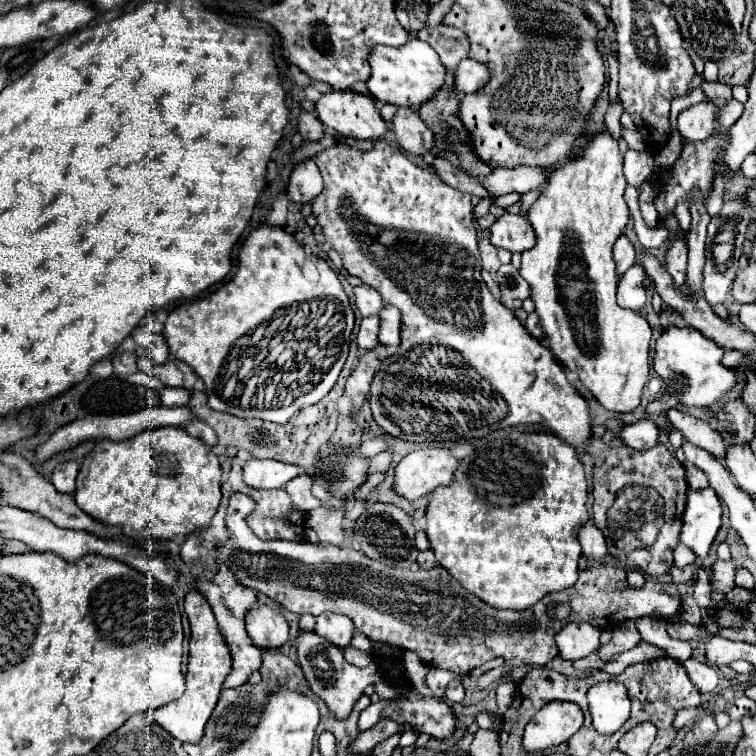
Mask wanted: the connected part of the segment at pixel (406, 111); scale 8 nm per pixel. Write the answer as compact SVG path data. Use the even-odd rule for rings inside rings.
M398 108L392 122L398 146L406 154L424 156L432 150L432 132L422 124L422 118L414 108Z

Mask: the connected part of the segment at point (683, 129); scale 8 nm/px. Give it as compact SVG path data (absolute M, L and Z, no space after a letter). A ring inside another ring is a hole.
M704 100L700 104L694 104L678 114L678 132L684 140L698 142L706 140L714 132L714 122L718 116L718 106L712 100Z

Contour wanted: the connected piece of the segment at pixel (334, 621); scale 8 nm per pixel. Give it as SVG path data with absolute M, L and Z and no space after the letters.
M324 612L316 618L316 632L326 636L326 640L330 640L332 644L338 644L344 648L350 644L354 630L356 630L354 622L344 614Z

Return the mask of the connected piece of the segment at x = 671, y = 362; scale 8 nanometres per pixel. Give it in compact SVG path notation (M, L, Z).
M670 326L664 334L656 340L654 352L654 372L664 380L666 392L676 398L684 406L696 408L710 408L714 402L720 402L734 386L738 372L730 366L722 364L726 350L718 346L714 340L702 336L696 328L676 328Z

